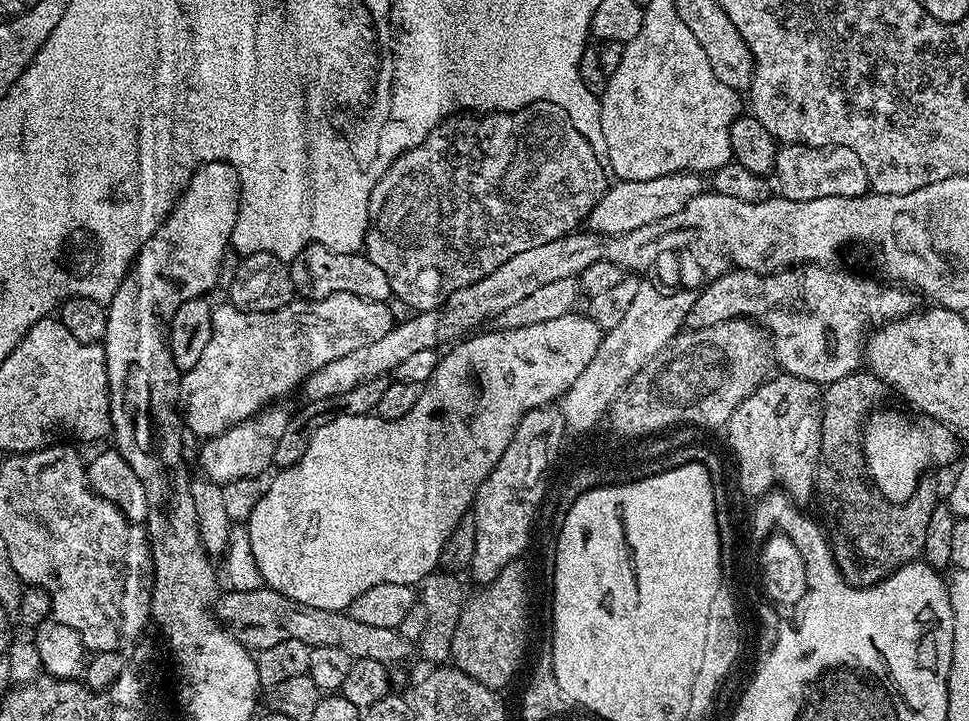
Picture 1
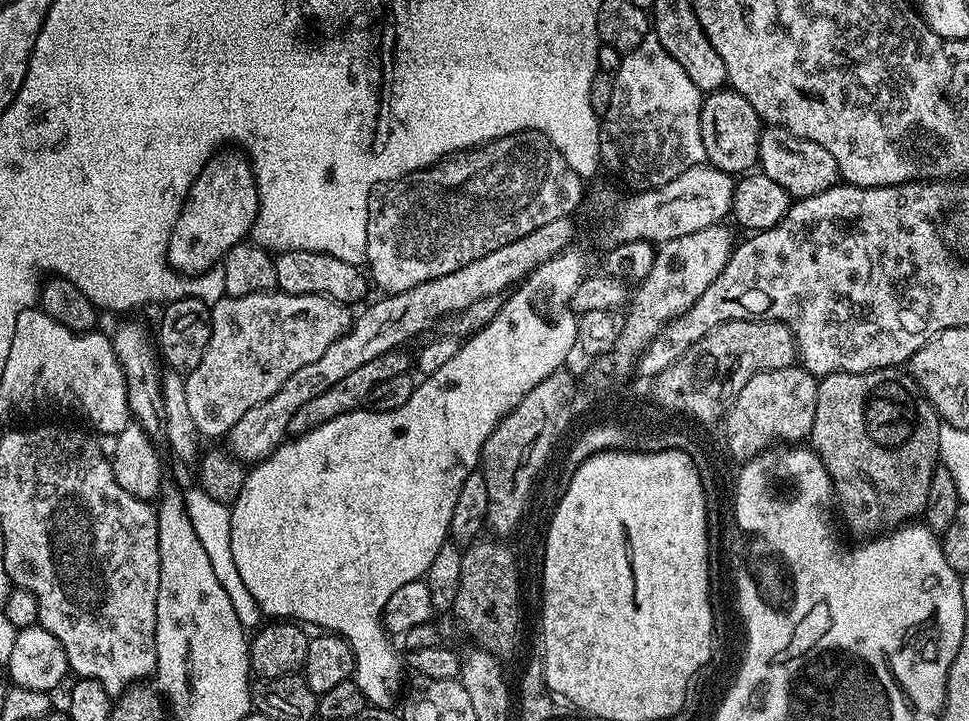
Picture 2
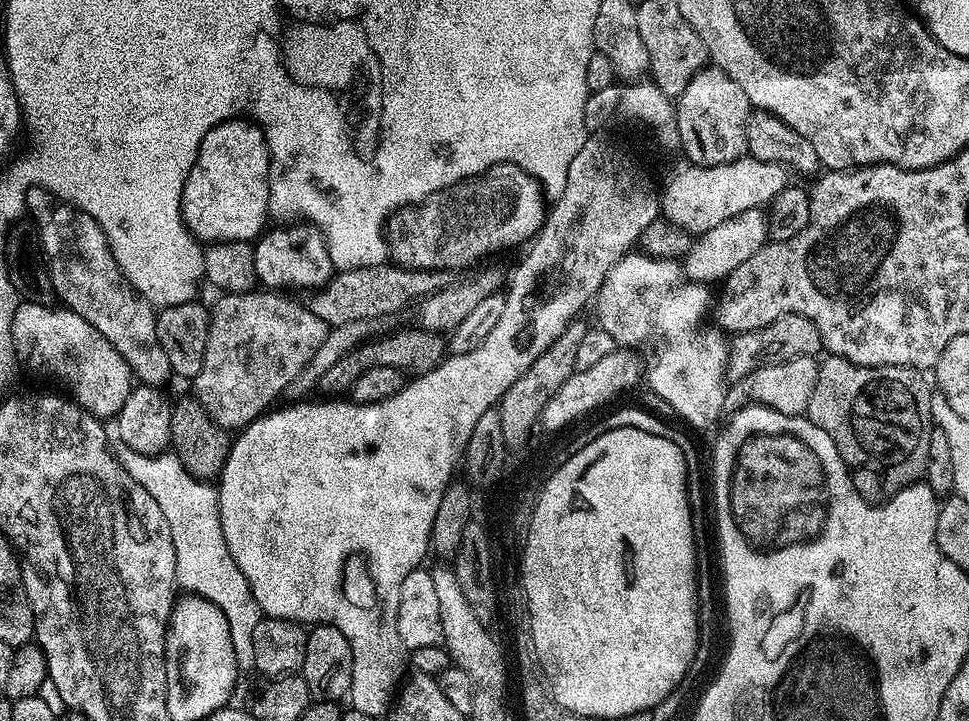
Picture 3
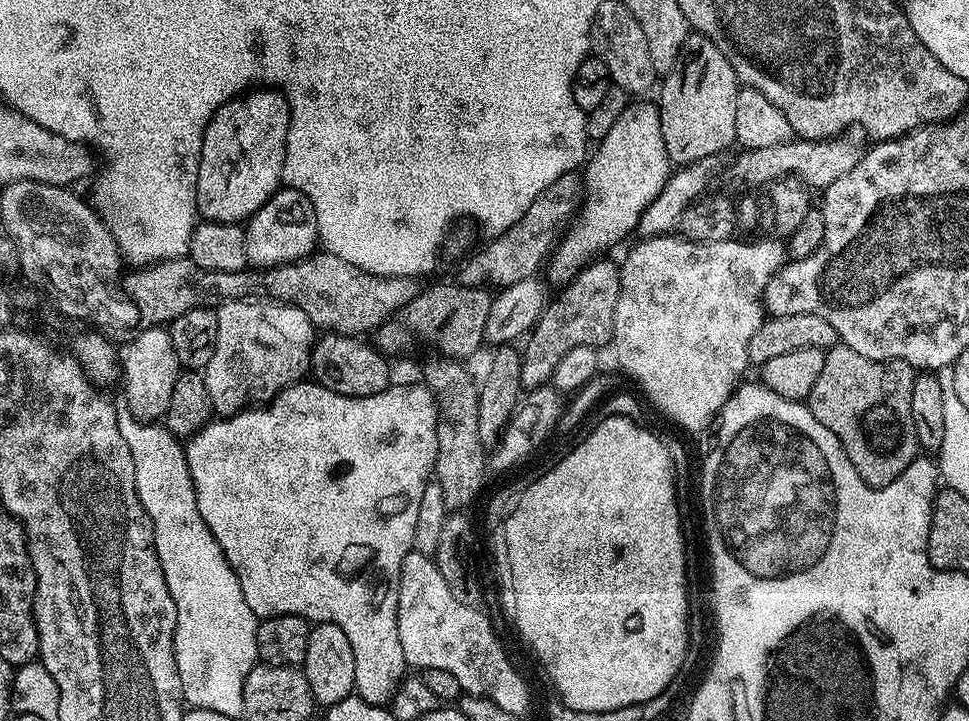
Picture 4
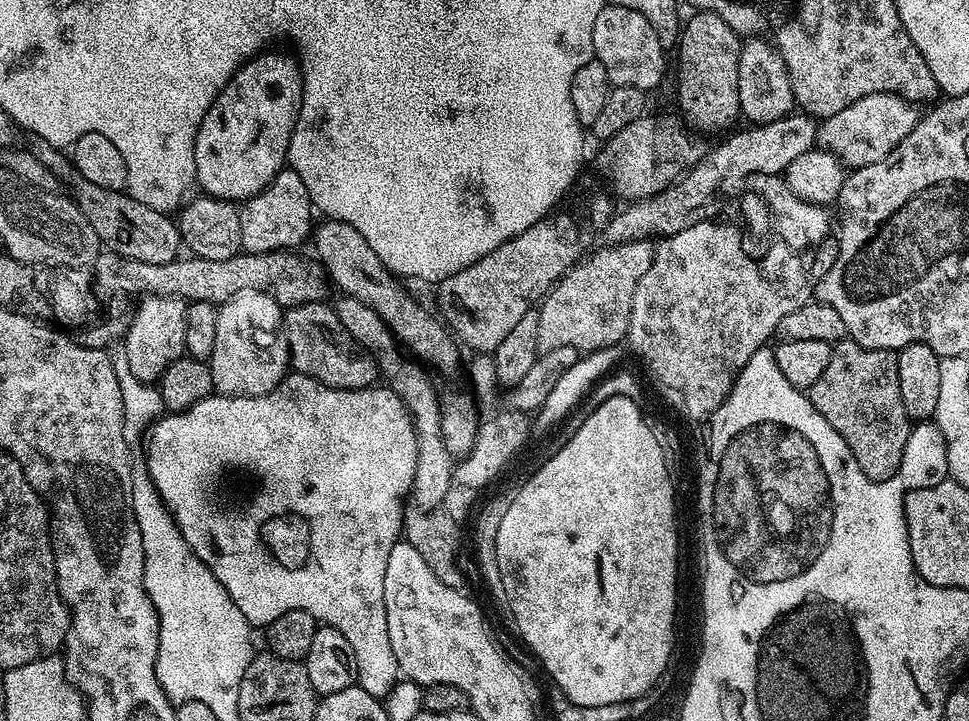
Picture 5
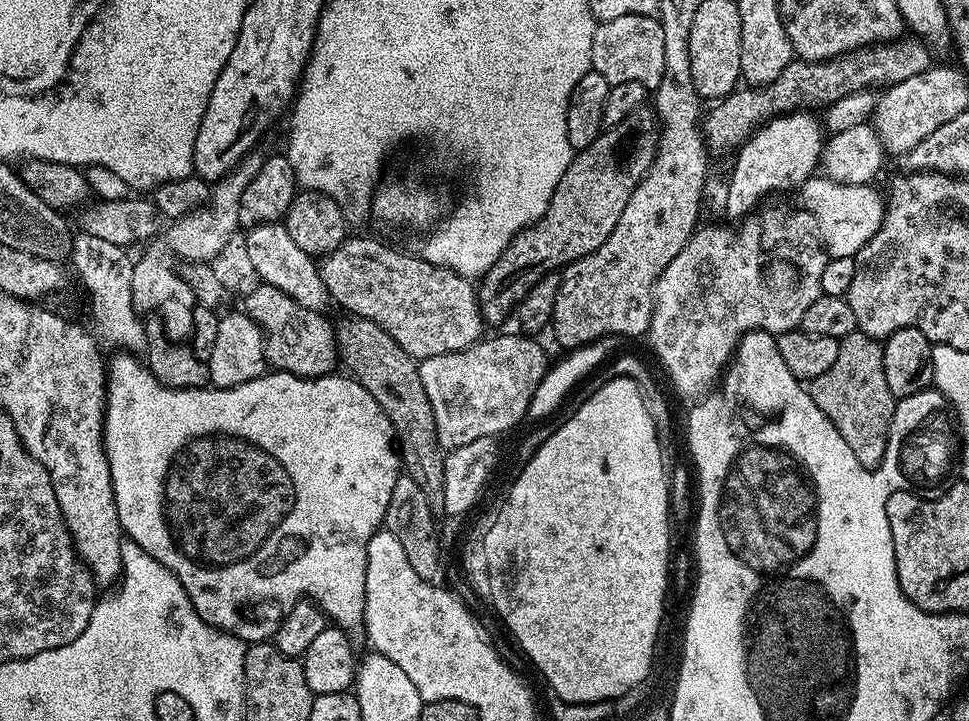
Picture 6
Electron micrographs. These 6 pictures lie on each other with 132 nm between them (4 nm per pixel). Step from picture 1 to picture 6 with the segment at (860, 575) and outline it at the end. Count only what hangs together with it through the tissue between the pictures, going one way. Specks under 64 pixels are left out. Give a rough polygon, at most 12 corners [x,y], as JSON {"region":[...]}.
{"region":[[859,330],[810,382],[864,468],[886,454],[897,397],[883,343]]}

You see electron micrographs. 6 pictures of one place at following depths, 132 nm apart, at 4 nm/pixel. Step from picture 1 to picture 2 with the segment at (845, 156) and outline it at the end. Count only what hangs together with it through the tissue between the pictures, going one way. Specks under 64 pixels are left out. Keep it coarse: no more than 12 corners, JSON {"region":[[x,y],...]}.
{"region":[[785,128],[760,133],[759,171],[793,198],[840,180],[818,142]]}

